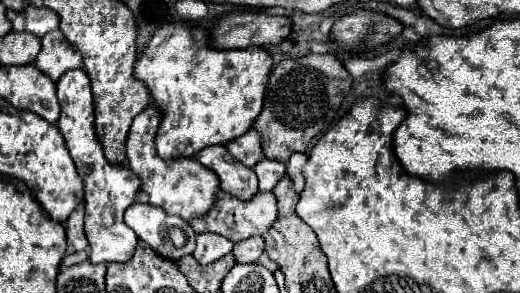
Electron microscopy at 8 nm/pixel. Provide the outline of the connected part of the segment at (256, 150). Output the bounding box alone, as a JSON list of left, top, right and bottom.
[227,128,263,168]

